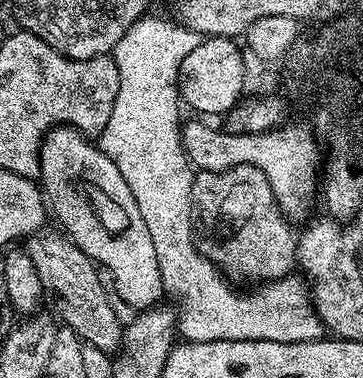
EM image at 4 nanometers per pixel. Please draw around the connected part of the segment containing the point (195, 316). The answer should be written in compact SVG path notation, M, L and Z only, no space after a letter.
M145 16L134 23L115 44L111 53L115 60L115 68L119 68L119 96L115 96L111 120L107 120L107 128L103 128L99 136L101 150L115 164L115 168L119 168L123 180L127 180L127 188L131 188L131 196L135 196L135 204L139 204L139 216L143 216L143 224L147 224L147 232L151 232L151 241L155 243L162 291L177 301L175 313L179 319L179 334L184 341L316 342L324 339L327 334L326 328L313 306L310 287L300 277L290 276L282 278L279 282L267 282L250 289L253 290L250 294L240 294L239 291L232 290L237 288L231 285L230 279L197 250L191 196L195 170L181 142L183 117L181 118L182 107L179 105L177 77L183 64L183 56L199 48L201 41L202 34L191 32L191 28L182 26L176 20L164 22L161 18Z

